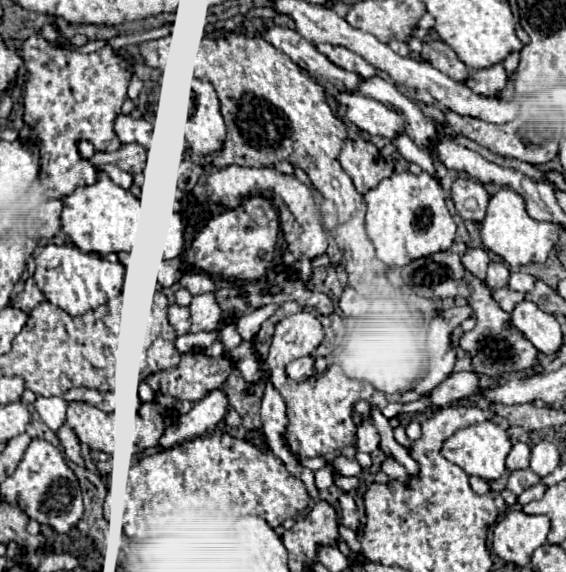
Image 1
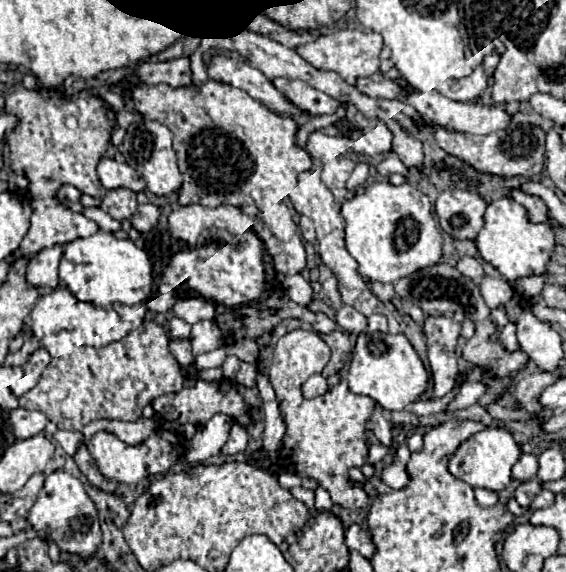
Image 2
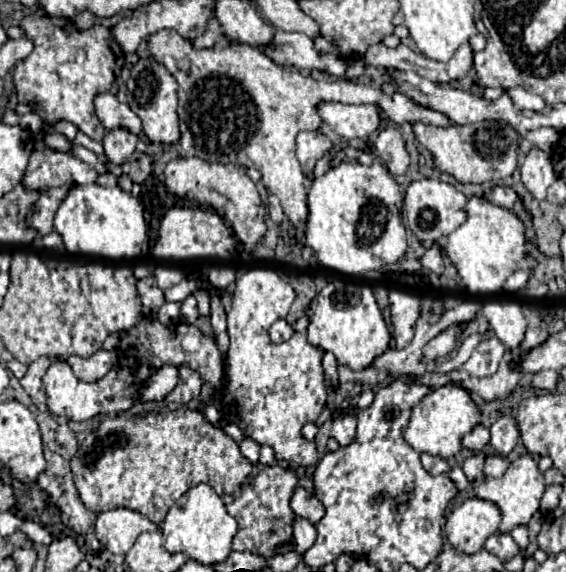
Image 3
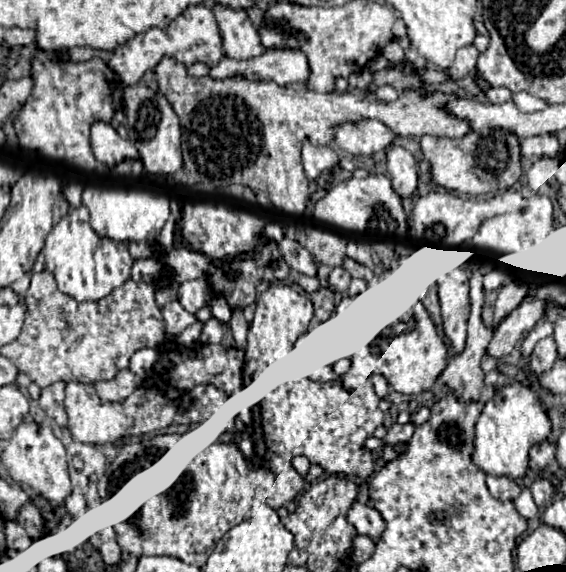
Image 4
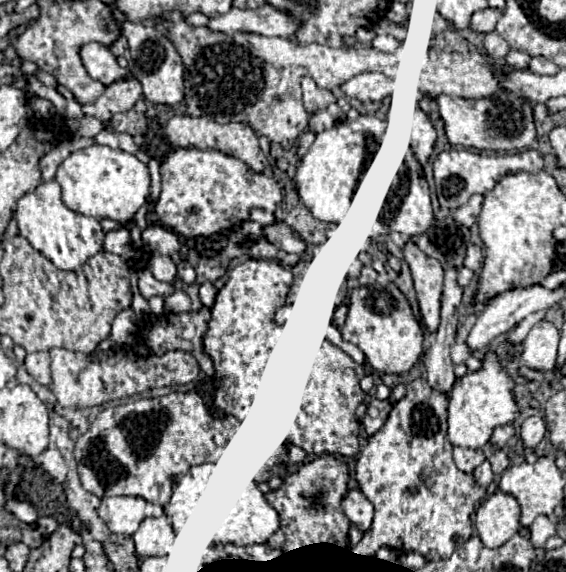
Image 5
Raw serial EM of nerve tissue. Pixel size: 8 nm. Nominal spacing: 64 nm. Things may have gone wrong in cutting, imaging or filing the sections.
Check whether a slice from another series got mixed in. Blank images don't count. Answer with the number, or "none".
none

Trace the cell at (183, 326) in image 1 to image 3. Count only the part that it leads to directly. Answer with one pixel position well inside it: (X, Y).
(152, 298)

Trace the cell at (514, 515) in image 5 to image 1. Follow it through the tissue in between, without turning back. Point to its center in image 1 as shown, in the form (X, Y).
(516, 536)

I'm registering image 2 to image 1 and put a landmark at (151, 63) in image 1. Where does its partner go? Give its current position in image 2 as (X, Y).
(134, 109)

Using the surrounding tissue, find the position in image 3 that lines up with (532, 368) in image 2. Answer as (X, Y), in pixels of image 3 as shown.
(491, 331)

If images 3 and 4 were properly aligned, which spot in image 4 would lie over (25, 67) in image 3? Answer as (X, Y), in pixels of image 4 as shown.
(23, 113)

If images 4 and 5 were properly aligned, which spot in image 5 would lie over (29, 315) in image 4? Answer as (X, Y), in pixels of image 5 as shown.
(10, 280)

